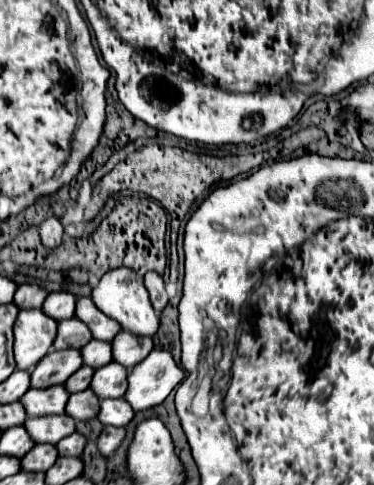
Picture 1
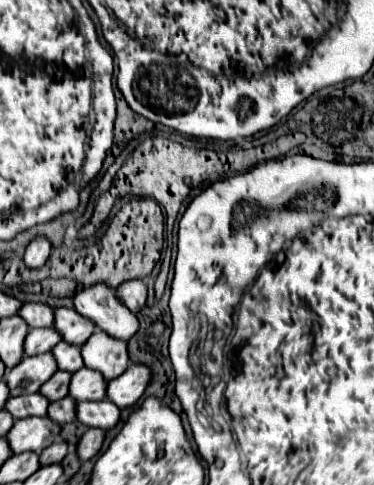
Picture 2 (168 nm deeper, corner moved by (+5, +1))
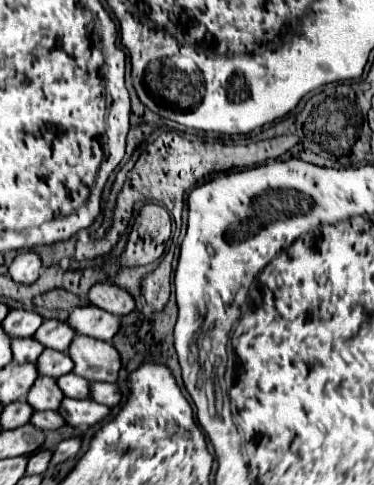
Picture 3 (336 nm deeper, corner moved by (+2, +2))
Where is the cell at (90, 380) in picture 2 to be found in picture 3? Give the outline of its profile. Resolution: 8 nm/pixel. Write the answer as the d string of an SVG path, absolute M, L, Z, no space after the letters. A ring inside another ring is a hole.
M67 373L57 377L57 387L63 391L65 397L71 399L87 399L89 397L89 381L77 377L75 373Z

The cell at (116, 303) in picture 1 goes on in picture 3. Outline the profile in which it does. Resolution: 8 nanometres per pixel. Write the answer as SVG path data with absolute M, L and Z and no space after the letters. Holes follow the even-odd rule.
M93 305L75 307L69 313L67 323L71 325L71 329L75 329L77 335L87 335L87 337L101 339L101 341L111 341L113 335L121 327L119 317L115 317L103 309L97 309Z

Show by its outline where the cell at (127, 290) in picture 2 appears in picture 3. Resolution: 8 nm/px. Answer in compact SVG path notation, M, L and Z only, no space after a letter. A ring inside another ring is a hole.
M95 283L89 291L89 303L117 317L123 317L135 309L133 297L125 289L109 283Z

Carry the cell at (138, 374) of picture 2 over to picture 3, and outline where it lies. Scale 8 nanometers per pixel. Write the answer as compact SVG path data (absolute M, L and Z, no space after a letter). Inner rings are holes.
M91 383L89 389L91 389L89 397L101 405L115 407L121 401L121 393L115 383Z

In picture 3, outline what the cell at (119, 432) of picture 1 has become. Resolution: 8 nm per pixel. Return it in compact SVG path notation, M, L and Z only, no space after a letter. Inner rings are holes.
M77 437L65 439L65 441L57 443L55 447L51 447L51 453L53 453L51 463L57 465L57 463L63 463L65 459L69 459L69 457L75 457L77 451L79 451L79 447L81 447L81 441Z

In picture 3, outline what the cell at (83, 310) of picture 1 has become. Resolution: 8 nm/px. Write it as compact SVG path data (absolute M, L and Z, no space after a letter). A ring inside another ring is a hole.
M43 321L43 325L33 335L35 341L55 351L65 351L71 345L73 337L75 331L65 321Z

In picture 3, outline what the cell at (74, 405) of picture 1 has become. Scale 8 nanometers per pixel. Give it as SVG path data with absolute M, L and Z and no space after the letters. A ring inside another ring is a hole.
M43 411L43 413L33 413L31 421L33 427L41 429L41 431L49 431L49 429L59 429L65 425L63 417L57 411Z

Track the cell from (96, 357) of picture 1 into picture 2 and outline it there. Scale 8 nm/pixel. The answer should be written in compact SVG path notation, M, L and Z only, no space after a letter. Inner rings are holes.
M60 342L58 346L54 346L52 352L56 354L56 362L58 362L60 370L76 372L84 366L84 360L80 358L80 348L78 346L72 346L68 342Z

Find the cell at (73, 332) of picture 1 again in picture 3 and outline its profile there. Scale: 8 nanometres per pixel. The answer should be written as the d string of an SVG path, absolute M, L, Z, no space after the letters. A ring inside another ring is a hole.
M33 337L11 339L11 353L13 353L13 361L17 363L35 363L35 359L41 355L43 349L45 347L37 343Z

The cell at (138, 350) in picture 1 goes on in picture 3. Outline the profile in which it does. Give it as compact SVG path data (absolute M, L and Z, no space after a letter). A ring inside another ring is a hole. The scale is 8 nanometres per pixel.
M75 335L67 353L73 361L73 373L87 379L89 383L117 381L121 361L119 361L119 353L113 347L113 343L93 341L91 337Z

